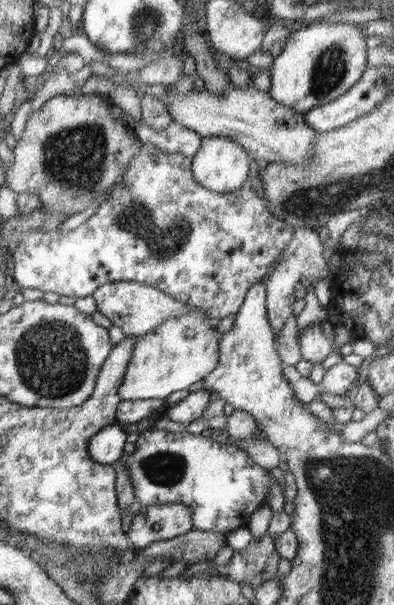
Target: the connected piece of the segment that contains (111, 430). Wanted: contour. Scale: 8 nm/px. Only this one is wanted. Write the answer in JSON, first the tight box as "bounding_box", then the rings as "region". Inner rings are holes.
{"bounding_box":[87,423,129,465],"region":[[[118,423],[103,427],[89,439],[87,450],[96,463],[113,465],[127,454],[129,449],[126,442],[128,432]]]}

